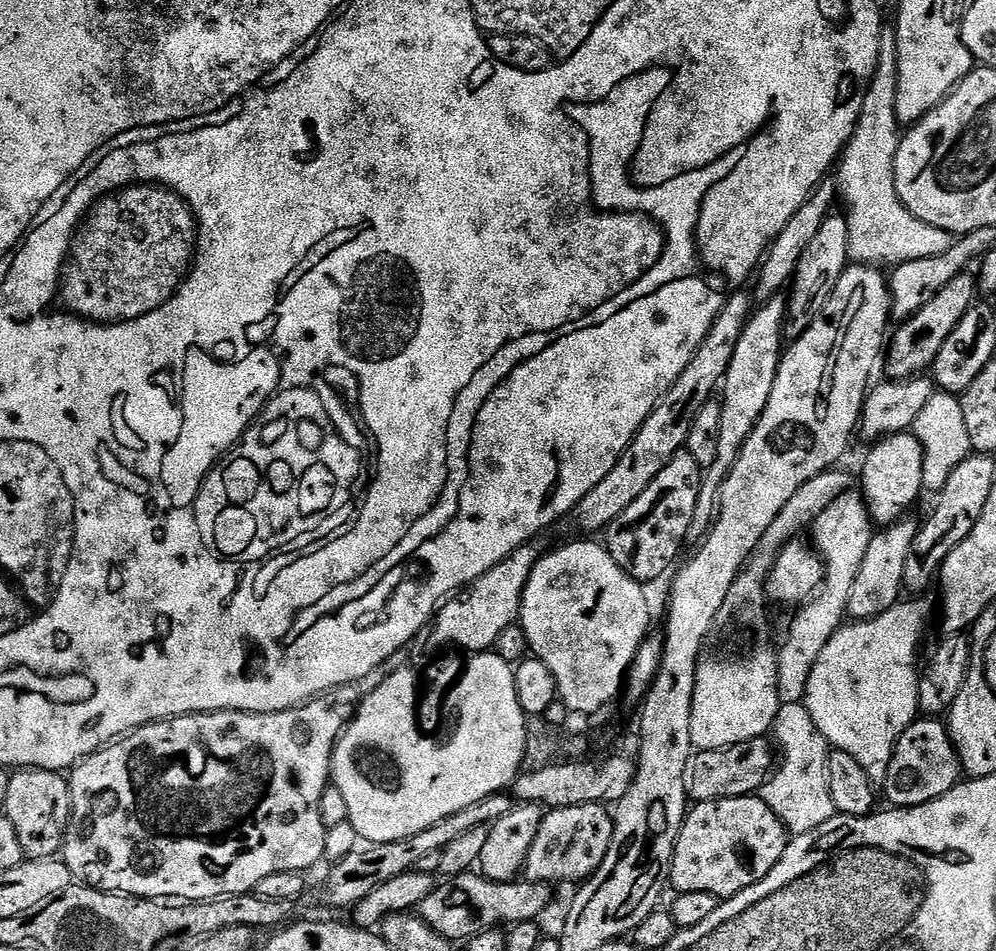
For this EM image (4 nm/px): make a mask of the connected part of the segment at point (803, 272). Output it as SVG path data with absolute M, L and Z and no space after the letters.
M847 215L828 216L826 222L822 222L822 227L818 229L818 235L810 242L810 246L806 246L806 254L802 254L802 262L798 262L796 272L792 276L790 285L792 297L790 295L787 297L788 315L784 317L785 341L799 340L800 335L816 321L816 315L823 310L838 278L842 278L842 274L850 266L849 246L850 230Z

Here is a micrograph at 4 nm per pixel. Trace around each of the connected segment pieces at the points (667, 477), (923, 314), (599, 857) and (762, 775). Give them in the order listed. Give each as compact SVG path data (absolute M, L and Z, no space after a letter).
M682 450L666 462L662 474L642 490L641 496L631 506L626 506L626 510L619 516L606 530L606 547L608 553L630 574L635 580L649 582L656 580L659 576L669 575L668 567L672 563L677 563L676 555L680 552L680 547L684 544L684 539L689 539L692 523L694 522L694 510L698 506L698 494L700 493L700 481L702 479L702 469L698 462L694 462L692 455L687 450Z
M964 273L943 287L922 310L918 310L918 314L914 314L910 319L903 321L897 327L900 329L897 332L895 329L891 333L890 343L886 348L886 359L883 361L882 368L888 371L887 379L892 382L911 380L914 376L927 373L935 362L938 352L942 350L946 338L953 333L958 322L972 308L977 296L977 279L971 273Z
M583 804L545 811L538 838L534 838L534 846L524 863L523 875L549 886L575 885L594 875L602 866L614 838L616 822L613 813L606 809L604 804Z
M768 738L744 741L738 745L732 745L724 750L706 749L697 751L690 761L690 796L696 804L710 802L711 800L725 800L726 798L738 798L750 796L761 791L761 788L773 776L778 765L778 752L773 741Z

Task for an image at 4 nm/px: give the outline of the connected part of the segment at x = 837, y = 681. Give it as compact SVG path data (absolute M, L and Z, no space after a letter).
M920 594L915 598L901 599L890 610L872 620L845 623L830 638L826 650L818 658L806 686L802 703L810 712L814 725L823 734L835 751L850 754L873 782L884 782L894 758L895 747L903 732L915 723L920 712L921 669L916 669L916 655L920 652L920 639L924 636L924 627L928 619L938 608L937 597L932 594Z

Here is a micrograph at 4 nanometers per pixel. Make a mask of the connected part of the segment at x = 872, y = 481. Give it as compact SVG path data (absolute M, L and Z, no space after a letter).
M899 432L896 436L886 436L875 445L876 448L864 460L864 488L862 495L868 503L868 513L877 525L895 524L905 519L908 507L925 491L922 482L922 446L914 434Z

